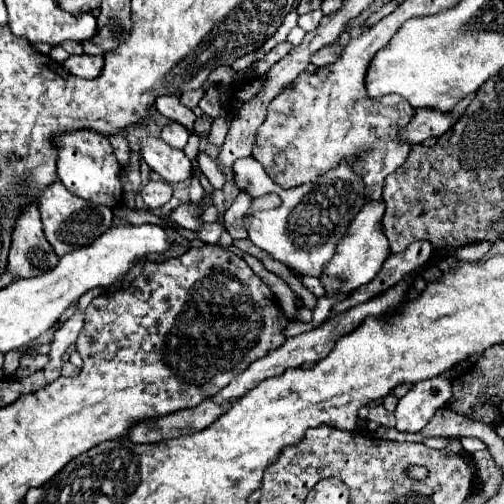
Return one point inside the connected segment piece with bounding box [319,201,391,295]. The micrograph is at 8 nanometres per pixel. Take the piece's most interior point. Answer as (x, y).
(358, 258)

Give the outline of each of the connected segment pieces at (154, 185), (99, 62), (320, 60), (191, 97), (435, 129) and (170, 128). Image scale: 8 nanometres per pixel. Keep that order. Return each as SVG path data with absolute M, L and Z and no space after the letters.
M149 181L149 183L143 187L141 195L143 195L145 205L147 205L149 209L153 209L153 207L165 205L165 203L171 199L173 189L171 189L171 185L165 183L165 181Z
M71 55L63 67L83 79L95 79L99 71L103 71L103 57L101 55Z
M331 45L331 47L323 47L319 53L315 53L311 57L311 63L315 67L321 67L321 65L327 65L327 63L333 63L339 55L341 55L343 47L337 47L337 45Z
M195 89L195 91L187 91L187 93L183 93L181 95L181 103L185 105L185 107L189 107L189 109L193 109L193 107L197 107L197 103L199 103L199 99L203 97L203 89Z
M417 109L413 121L401 131L401 139L411 145L429 137L441 137L455 123L451 113L435 113L435 109Z
M175 121L167 123L167 125L161 129L161 139L163 139L165 143L169 143L171 147L175 147L175 149L183 149L185 143L187 143L187 139L189 139L189 135L191 135L191 133L189 133L183 125L179 125L179 123L175 123Z

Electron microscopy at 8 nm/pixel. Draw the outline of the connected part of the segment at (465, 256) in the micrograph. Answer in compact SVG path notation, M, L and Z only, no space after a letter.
M479 241L479 243L471 243L471 245L465 245L461 249L455 251L455 257L457 259L463 259L463 261L479 261L487 251L489 251L491 243L487 241Z

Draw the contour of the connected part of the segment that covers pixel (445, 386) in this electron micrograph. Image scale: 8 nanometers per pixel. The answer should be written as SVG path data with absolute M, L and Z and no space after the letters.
M441 375L415 383L409 389L409 393L401 397L397 403L395 427L407 433L421 431L429 423L429 419L441 407L447 405L449 399L451 399L451 383Z

